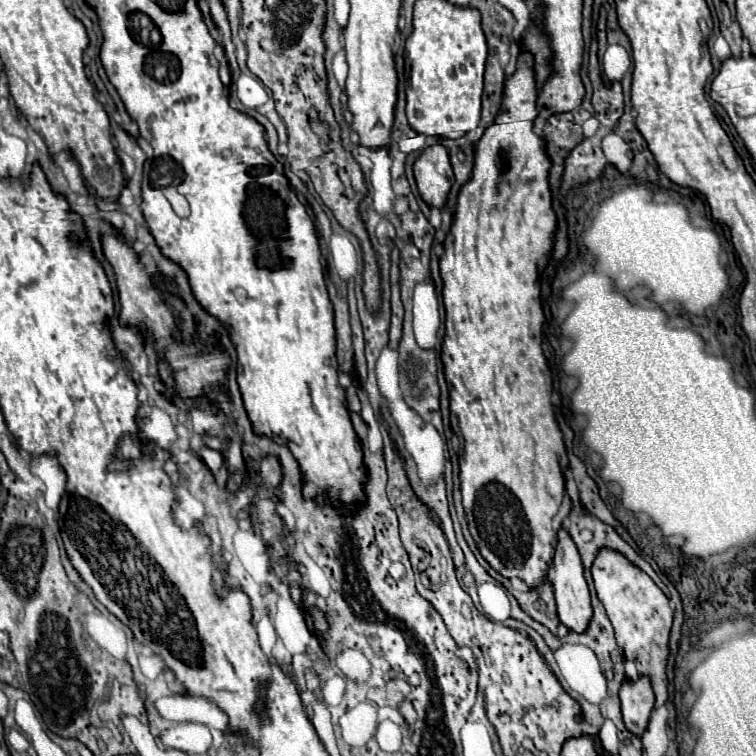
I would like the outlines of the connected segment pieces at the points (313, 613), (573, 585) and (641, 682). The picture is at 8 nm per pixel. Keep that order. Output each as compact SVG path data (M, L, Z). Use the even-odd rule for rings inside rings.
M304 607L304 611L312 617L312 627L314 627L314 633L326 633L326 629L328 629L328 621L326 621L326 617L324 617L324 613L318 609L318 607Z
M560 529L558 547L554 555L554 573L552 573L552 589L556 595L556 607L558 607L558 619L560 623L576 633L584 633L588 629L588 623L592 621L592 603L590 603L590 591L584 579L584 569L580 561L580 553L568 535L566 529Z
M640 677L636 683L624 681L620 689L620 701L622 701L622 717L626 729L632 735L642 737L654 707L654 693L648 677Z

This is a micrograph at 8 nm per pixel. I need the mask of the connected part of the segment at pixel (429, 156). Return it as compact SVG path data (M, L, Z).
M442 145L426 149L414 163L414 177L424 203L442 209L446 205L446 197L454 179L448 151Z

